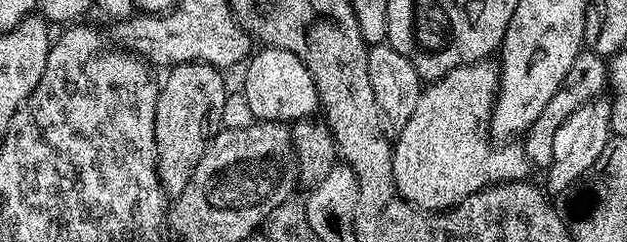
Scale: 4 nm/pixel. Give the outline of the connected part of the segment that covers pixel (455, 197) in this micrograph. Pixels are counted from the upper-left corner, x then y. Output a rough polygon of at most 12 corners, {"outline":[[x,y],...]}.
{"outline":[[498,63],[422,89],[393,142],[402,202],[445,212],[530,177],[491,140]]}

